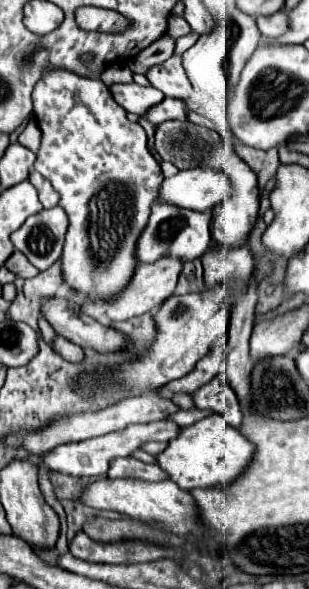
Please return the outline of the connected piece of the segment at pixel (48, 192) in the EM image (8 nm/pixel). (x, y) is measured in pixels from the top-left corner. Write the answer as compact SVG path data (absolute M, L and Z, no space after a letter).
M32 170L28 180L30 180L30 182L34 184L34 188L38 190L38 196L40 196L40 202L42 202L44 208L54 208L54 206L58 204L58 192L52 188L52 184L50 184L42 174L38 174L36 170Z

